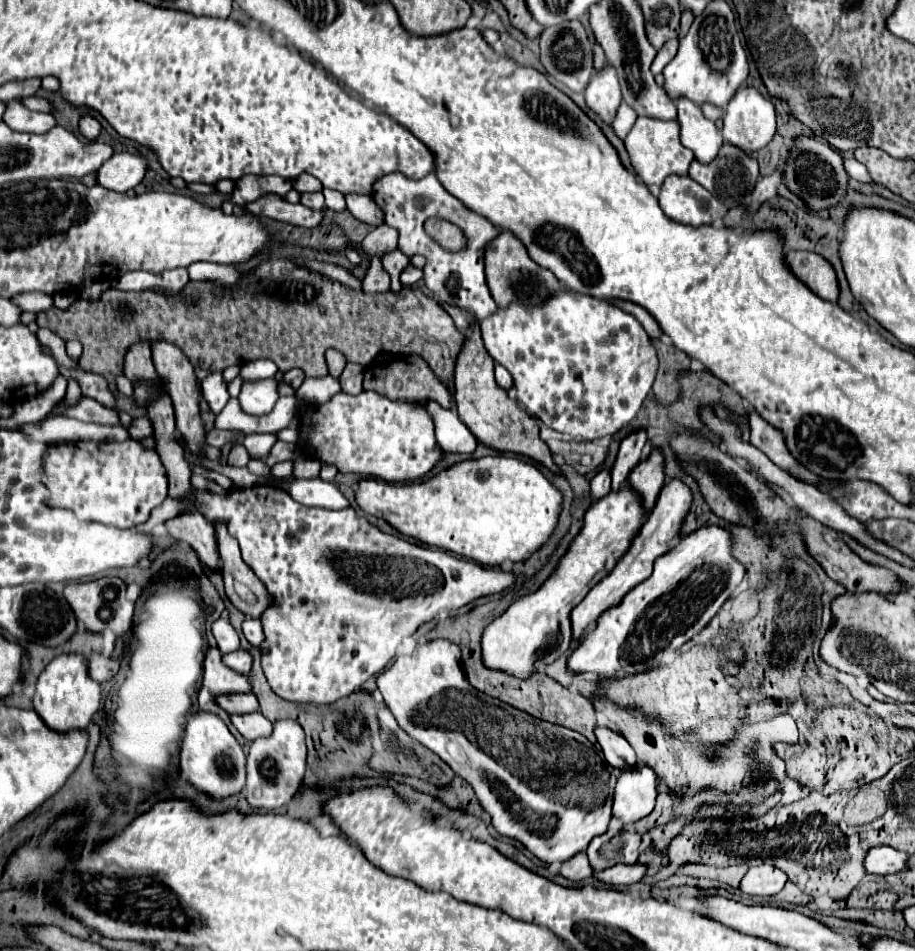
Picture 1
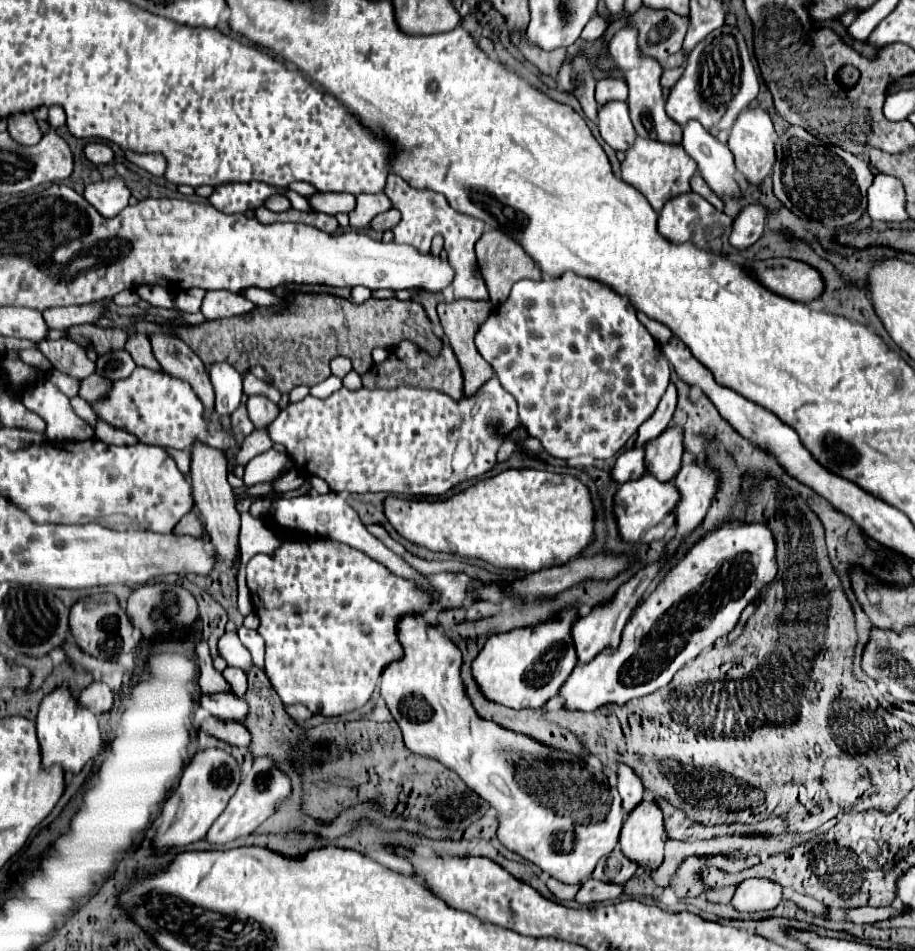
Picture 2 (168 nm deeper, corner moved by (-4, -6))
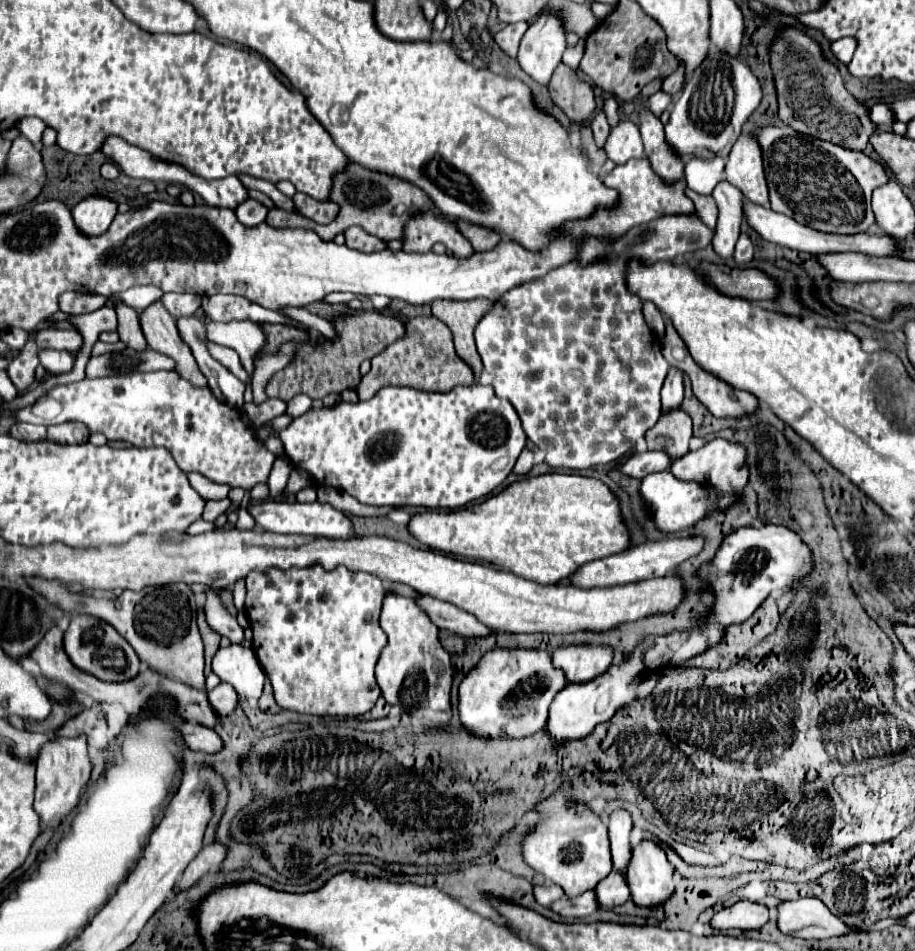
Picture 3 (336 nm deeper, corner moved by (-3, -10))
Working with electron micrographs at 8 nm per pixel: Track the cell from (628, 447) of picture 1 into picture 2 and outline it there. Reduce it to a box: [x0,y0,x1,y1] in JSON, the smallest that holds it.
[636,383,678,445]

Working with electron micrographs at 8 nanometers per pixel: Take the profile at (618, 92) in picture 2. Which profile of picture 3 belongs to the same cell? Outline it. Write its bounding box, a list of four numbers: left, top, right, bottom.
[603,97,619,127]

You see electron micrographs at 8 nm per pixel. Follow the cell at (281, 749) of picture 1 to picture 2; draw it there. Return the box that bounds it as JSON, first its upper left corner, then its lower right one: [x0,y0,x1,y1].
[206,757,290,845]

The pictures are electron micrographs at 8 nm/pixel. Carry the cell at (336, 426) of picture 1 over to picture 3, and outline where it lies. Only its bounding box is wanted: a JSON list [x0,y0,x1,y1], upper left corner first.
[279,383,527,509]

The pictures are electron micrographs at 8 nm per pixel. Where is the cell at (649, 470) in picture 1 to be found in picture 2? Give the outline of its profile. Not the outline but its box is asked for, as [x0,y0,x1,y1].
[644,425,684,481]

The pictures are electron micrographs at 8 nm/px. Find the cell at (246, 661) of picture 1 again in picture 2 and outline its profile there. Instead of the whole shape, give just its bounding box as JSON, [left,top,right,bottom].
[222,667,248,697]

